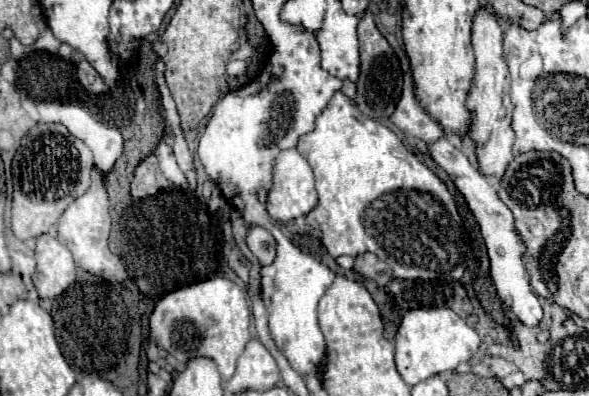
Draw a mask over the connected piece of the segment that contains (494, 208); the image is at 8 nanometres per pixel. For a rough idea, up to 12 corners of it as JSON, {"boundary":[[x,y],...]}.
{"boundary":[[449,140],[429,154],[481,226],[497,296],[525,326],[543,318],[525,244],[495,186]]}

